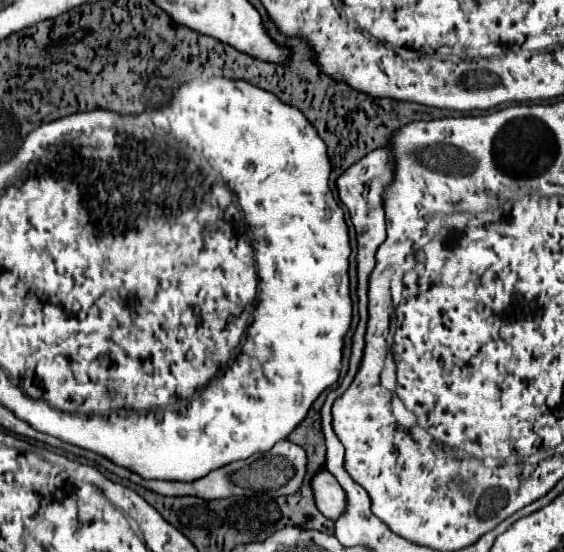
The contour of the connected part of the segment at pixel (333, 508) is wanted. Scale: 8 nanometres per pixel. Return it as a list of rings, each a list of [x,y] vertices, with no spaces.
[[[327,470],[317,472],[311,482],[311,488],[315,494],[317,508],[321,510],[323,516],[327,516],[329,520],[335,520],[335,516],[343,514],[343,508],[347,506],[347,496],[341,484],[335,480],[335,476],[331,476],[331,472]]]

